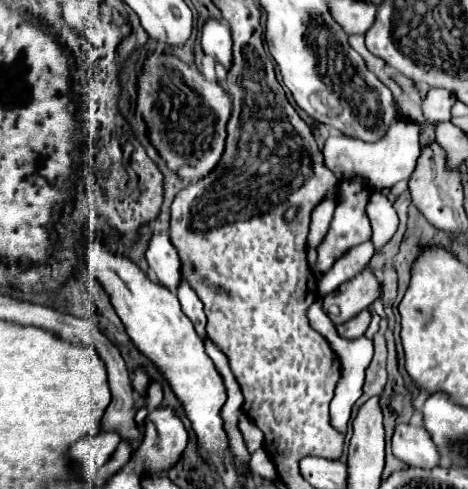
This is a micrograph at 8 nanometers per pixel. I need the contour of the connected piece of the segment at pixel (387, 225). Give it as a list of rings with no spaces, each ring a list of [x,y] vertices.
[[[378,189],[372,191],[372,199],[368,199],[368,207],[370,207],[368,219],[370,219],[372,231],[374,231],[372,243],[376,249],[380,249],[394,235],[394,231],[398,227],[398,217],[396,217],[396,211],[394,211],[388,195],[382,195]]]

